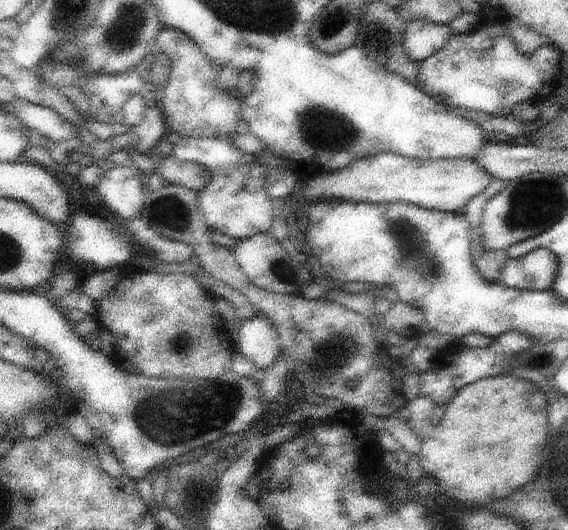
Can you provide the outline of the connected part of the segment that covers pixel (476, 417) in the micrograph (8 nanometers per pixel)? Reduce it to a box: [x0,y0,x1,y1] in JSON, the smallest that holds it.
[418,374,549,507]

